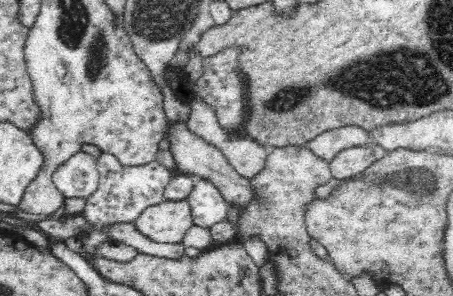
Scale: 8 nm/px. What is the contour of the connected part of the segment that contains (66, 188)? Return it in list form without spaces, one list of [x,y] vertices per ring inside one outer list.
[[[86,152],[71,155],[52,174],[53,182],[64,197],[87,198],[96,191],[99,180],[97,160]]]

